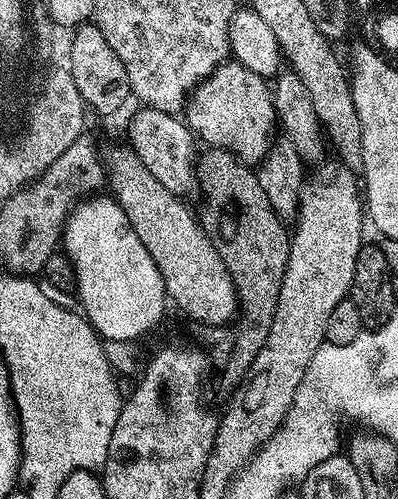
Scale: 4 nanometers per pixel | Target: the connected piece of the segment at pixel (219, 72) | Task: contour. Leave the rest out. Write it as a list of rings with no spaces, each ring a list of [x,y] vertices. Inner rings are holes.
[[[234,59],[219,65],[201,85],[192,90],[182,117],[205,146],[228,149],[245,163],[263,161],[274,144],[276,129],[278,133],[278,118],[269,82]]]

